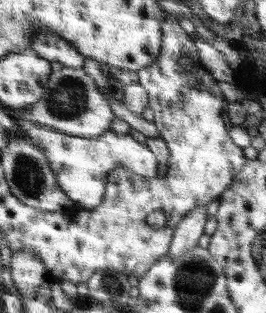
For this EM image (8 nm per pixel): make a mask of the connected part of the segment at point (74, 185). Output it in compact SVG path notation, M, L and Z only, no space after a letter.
M26 120L18 122L30 143L40 148L52 171L56 173L57 183L74 202L82 205L83 209L98 207L105 199L105 188L109 175L117 168L129 170L139 175L141 179L153 178L157 174L157 160L155 154L143 143L140 143L128 133L118 135L109 130L96 138L68 135L38 122Z

